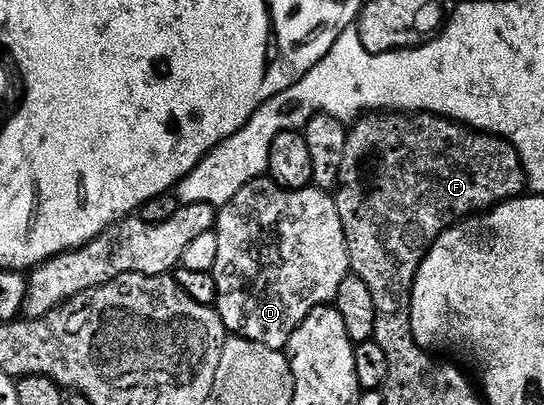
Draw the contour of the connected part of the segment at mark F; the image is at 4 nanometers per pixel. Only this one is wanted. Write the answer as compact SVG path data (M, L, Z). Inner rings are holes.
M379 114L372 120L374 122L369 126L371 140L366 144L363 152L355 154L358 165L354 170L343 175L341 183L335 189L335 199L339 218L342 219L343 234L346 235L351 270L361 270L357 258L375 258L375 260L369 260L367 264L363 264L363 274L391 274L391 278L389 276L383 278L383 280L387 280L387 282L381 282L383 290L405 290L407 286L413 286L415 278L419 274L419 266L425 261L425 256L431 250L431 246L448 228L453 228L462 220L482 215L489 209L504 203L505 200L513 200L516 196L522 195L527 188L527 177L525 167L522 166L519 154L513 144L499 136L490 136L484 132L466 128L464 124L459 124L456 120L447 120L443 116L432 114Z

